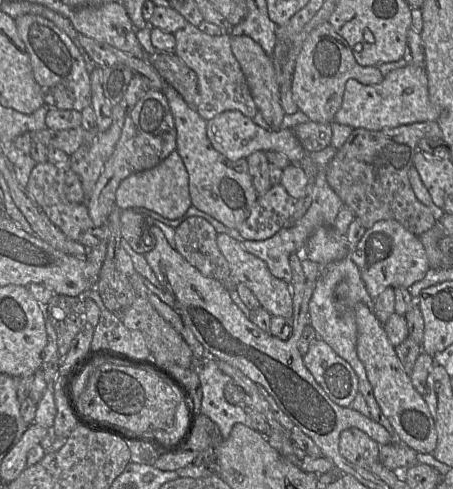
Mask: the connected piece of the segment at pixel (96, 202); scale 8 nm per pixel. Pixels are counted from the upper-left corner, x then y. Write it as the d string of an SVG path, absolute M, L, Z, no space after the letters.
M149 89L127 116L120 138L111 157L87 200L89 216L94 227L105 225L116 207L116 191L129 175L152 169L176 150L176 128L169 103L162 91Z

